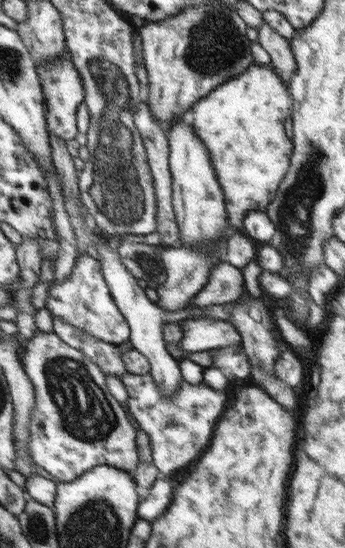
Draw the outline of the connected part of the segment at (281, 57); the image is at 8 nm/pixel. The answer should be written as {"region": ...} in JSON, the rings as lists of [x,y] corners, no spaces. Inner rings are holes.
{"region":[[[265,19],[259,30],[259,42],[270,53],[273,68],[290,87],[290,82],[292,82],[296,70],[299,69],[299,62],[292,48],[292,40],[283,36],[283,33],[279,33]]]}

